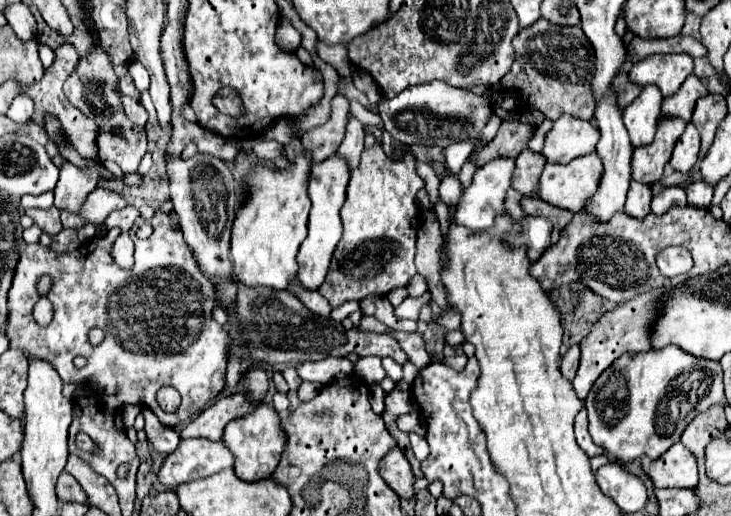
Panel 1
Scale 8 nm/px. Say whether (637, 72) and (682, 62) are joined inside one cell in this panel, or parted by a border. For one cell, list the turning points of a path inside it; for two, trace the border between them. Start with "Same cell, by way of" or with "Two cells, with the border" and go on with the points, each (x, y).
Same cell, by way of (647, 68)

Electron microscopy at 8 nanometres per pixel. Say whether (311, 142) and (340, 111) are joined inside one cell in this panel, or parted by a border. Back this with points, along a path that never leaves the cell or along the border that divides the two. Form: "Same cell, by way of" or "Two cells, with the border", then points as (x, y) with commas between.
Same cell, by way of (323, 131)

